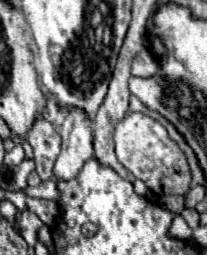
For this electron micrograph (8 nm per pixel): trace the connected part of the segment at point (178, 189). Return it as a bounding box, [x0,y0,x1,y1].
[116,112,190,196]

